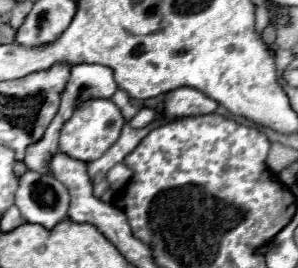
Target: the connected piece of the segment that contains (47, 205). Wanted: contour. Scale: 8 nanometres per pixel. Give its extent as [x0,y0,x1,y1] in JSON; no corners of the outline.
[16,170,70,230]

